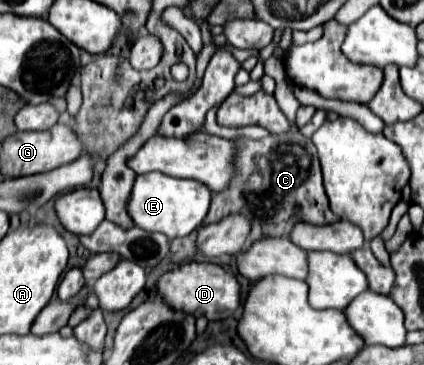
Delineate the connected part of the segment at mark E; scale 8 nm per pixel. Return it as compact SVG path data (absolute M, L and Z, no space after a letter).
M150 172L150 174L140 174L136 178L128 202L128 212L136 226L148 232L162 232L170 238L178 238L178 236L188 236L204 222L210 210L210 200L212 200L212 190L198 180L180 180L158 172Z

